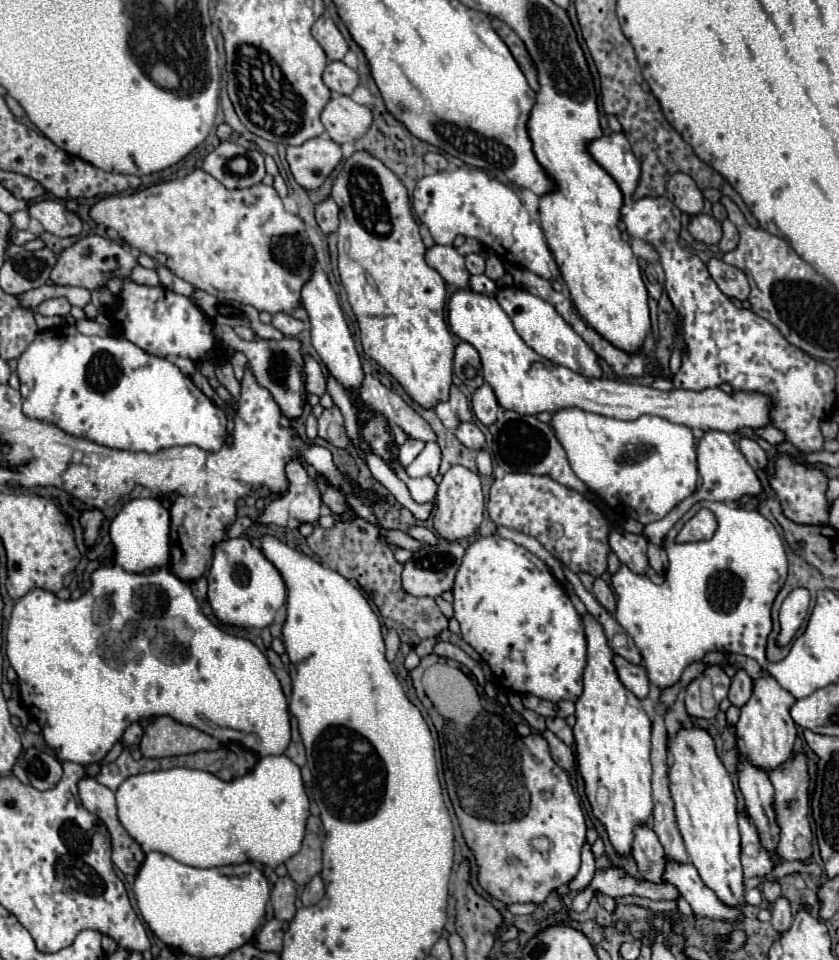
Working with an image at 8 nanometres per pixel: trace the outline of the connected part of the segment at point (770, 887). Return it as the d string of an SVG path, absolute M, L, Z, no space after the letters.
M766 880L766 882L762 884L762 894L764 894L764 898L772 904L772 902L780 896L780 884L778 884L778 882Z

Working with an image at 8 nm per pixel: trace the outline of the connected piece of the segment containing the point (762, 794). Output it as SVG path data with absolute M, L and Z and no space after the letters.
M738 762L740 790L746 798L750 820L758 828L760 844L770 852L772 860L778 860L776 846L780 840L780 826L774 812L774 788L768 774L750 762Z

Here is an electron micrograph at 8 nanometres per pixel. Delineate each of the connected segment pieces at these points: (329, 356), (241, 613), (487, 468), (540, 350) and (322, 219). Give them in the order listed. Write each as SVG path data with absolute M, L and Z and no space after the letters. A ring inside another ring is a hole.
M314 264L310 280L302 286L302 306L304 306L306 312L308 312L312 346L316 348L318 356L322 358L322 362L326 364L326 368L330 370L330 374L332 374L334 378L338 378L340 384L342 384L346 390L348 390L348 388L358 390L360 384L362 384L362 378L364 378L362 364L360 364L360 356L358 356L358 352L356 352L356 346L354 346L352 334L350 334L350 330L348 330L348 324L346 324L346 320L344 320L344 314L342 314L342 310L340 310L336 292L332 290L328 278L324 276L324 272L322 272L322 268L320 268L318 264Z
M244 536L214 544L214 558L208 580L208 600L220 622L240 628L270 626L278 608L286 602L286 584L276 566L262 554L260 548Z
M478 450L476 452L476 466L478 466L478 472L482 476L490 476L492 474L492 460L490 460L490 454L486 450Z
M508 286L508 288L498 290L496 300L502 306L502 310L508 314L508 318L512 320L514 330L520 334L520 338L534 352L553 363L579 372L586 378L600 378L602 376L599 359L594 354L594 350L590 350L590 346L572 330L572 326L554 310L552 304L548 304L546 300L542 300L522 288L516 288L516 286Z
M326 198L322 204L316 206L316 222L326 236L338 230L338 216L340 216L338 204L332 198Z

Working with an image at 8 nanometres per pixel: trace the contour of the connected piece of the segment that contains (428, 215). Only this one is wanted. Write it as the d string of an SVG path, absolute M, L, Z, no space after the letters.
M464 166L454 172L444 170L424 176L412 192L412 208L420 222L428 226L436 244L452 244L458 234L476 238L492 248L502 260L522 264L526 270L550 280L552 274L548 264L552 254L542 228L530 218L518 194L486 172Z

